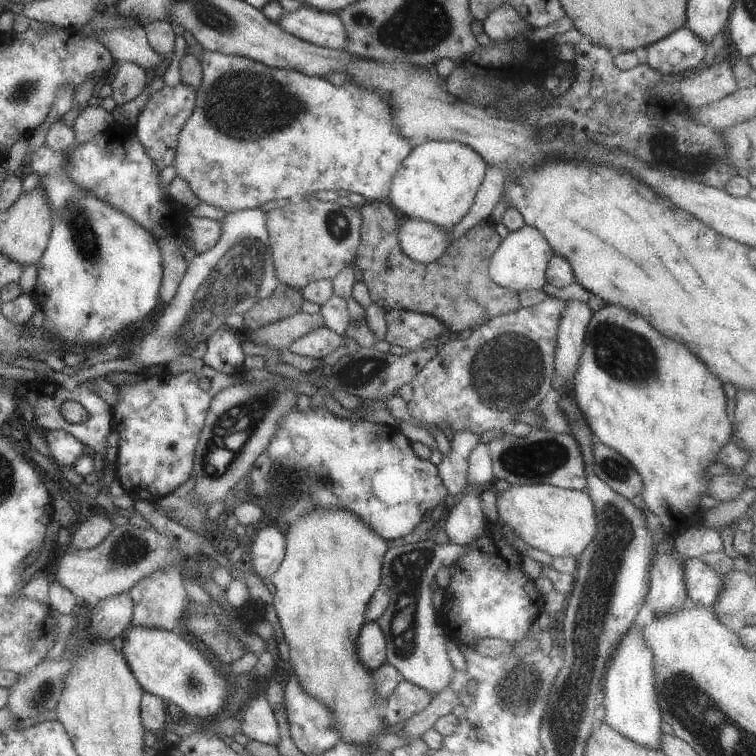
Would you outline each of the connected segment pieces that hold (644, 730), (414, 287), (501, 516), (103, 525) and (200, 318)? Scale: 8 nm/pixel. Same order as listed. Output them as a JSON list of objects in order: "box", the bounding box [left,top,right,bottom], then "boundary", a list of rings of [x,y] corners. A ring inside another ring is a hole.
[{"box":[600,626,662,750],"boundary":[[[635,626],[633,630],[625,632],[606,668],[601,689],[604,693],[602,702],[604,716],[600,722],[613,732],[621,734],[625,740],[631,740],[631,744],[637,744],[649,750],[659,750],[662,719],[655,700],[656,689],[653,682],[651,652],[641,642],[641,636],[637,630],[639,628]]]},{"box":[351,200,521,336],"boundary":[[[385,200],[366,202],[357,207],[357,212],[362,220],[361,242],[351,266],[361,271],[361,281],[367,286],[371,301],[383,309],[425,313],[441,322],[448,336],[452,336],[521,308],[515,291],[493,284],[487,276],[489,258],[502,242],[491,216],[479,220],[457,241],[449,244],[437,260],[420,264],[401,252],[397,242],[401,218]]]},{"box":[495,484,596,558],"boundary":[[[545,484],[510,485],[503,492],[495,492],[495,508],[497,520],[509,526],[517,538],[550,556],[576,558],[596,536],[593,502],[581,490]]]},{"box":[66,516,114,551],"boundary":[[[89,516],[87,520],[78,524],[69,536],[66,546],[73,551],[93,548],[107,536],[107,532],[113,530],[113,526],[114,524],[103,516]]]},{"box":[127,209,278,370],"boundary":[[[244,209],[241,211],[227,213],[219,222],[221,234],[219,239],[207,251],[197,253],[191,263],[187,265],[186,272],[177,286],[177,290],[167,303],[163,314],[155,327],[137,340],[137,344],[128,352],[127,359],[132,360],[139,370],[147,370],[153,365],[168,366],[169,363],[185,355],[190,348],[198,343],[206,341],[209,336],[219,328],[223,328],[225,318],[231,314],[245,314],[257,300],[263,300],[275,290],[278,281],[275,277],[271,254],[269,253],[268,235],[265,228],[265,212],[257,209]]]}]

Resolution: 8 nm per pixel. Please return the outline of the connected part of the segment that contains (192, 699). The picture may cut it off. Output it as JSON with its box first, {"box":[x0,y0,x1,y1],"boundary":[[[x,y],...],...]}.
{"box":[121,625,231,723],"boundary":[[[130,625],[128,629],[123,638],[121,655],[143,693],[157,696],[166,705],[173,704],[180,708],[182,718],[205,723],[218,716],[231,696],[223,666],[217,670],[196,648],[195,642],[181,631]]]}

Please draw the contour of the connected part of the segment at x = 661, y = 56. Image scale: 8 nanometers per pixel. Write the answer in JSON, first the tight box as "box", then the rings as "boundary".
{"box":[644,26,710,77],"boundary":[[[683,26],[644,48],[645,63],[665,77],[674,77],[693,68],[710,52],[710,45]]]}

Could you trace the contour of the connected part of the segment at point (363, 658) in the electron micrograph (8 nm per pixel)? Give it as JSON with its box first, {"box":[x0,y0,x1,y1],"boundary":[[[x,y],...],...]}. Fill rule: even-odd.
{"box":[355,621,385,669],"boundary":[[[376,621],[363,624],[355,638],[357,660],[365,668],[373,669],[385,663],[385,634]]]}

